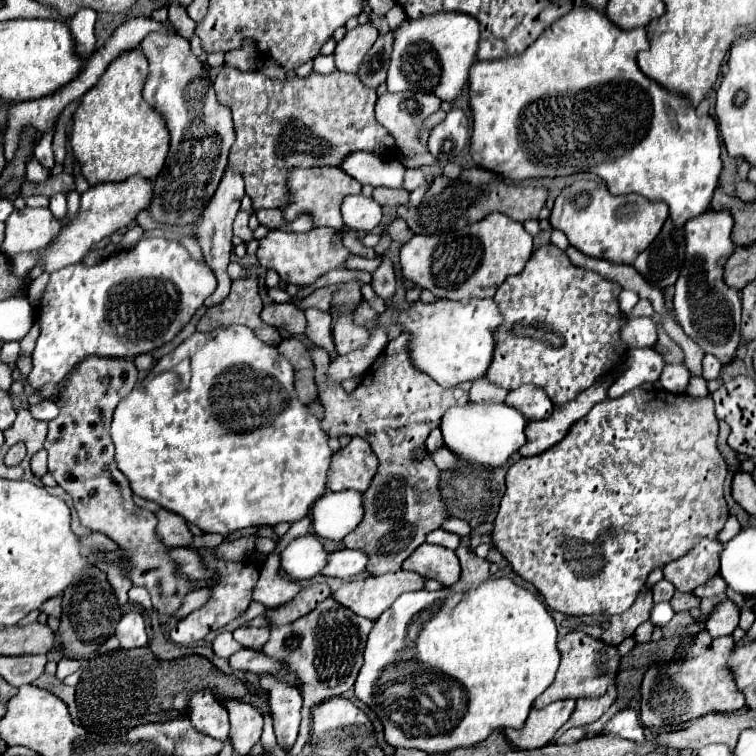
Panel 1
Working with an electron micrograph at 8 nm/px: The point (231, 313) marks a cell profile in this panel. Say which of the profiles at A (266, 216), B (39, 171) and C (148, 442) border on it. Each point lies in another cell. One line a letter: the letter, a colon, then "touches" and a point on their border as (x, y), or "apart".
A: apart
B: apart
C: touches (243, 325)

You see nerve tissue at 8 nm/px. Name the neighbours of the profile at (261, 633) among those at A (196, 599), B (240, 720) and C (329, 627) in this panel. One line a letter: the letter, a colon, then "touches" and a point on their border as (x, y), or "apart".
A: apart
B: apart
C: touches (267, 640)

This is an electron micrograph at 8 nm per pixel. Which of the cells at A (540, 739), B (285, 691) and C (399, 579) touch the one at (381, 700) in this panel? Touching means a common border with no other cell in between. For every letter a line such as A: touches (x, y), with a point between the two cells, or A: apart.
A: touches (522, 725)
B: apart
C: touches (396, 599)

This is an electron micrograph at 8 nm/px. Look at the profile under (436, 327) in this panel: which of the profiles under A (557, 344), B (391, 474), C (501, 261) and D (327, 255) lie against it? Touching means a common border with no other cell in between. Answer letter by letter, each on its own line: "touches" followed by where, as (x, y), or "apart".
A: touches (494, 333)
B: touches (419, 368)
C: touches (467, 300)
D: apart

